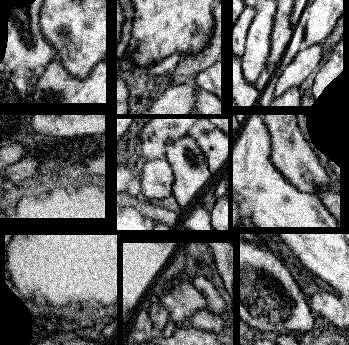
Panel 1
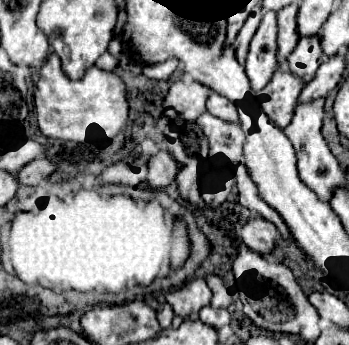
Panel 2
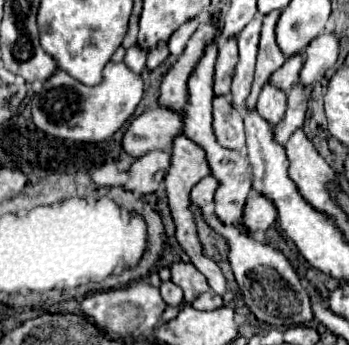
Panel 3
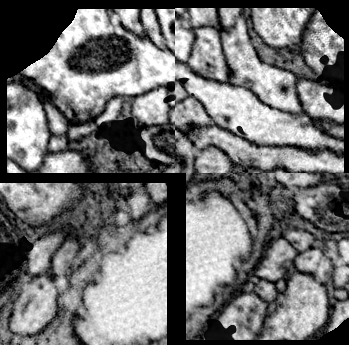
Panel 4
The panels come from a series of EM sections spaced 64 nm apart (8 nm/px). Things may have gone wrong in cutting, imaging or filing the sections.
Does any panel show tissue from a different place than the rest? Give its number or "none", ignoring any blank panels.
none

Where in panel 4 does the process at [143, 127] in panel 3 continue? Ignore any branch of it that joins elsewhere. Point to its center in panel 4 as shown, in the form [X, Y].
[150, 108]

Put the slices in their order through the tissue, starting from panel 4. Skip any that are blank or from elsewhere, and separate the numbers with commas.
4, 2, 1, 3

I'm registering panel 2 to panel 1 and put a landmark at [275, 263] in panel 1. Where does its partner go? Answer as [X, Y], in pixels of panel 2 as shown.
[284, 267]

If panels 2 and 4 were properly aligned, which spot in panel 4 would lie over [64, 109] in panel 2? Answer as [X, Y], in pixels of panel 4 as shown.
[41, 201]

